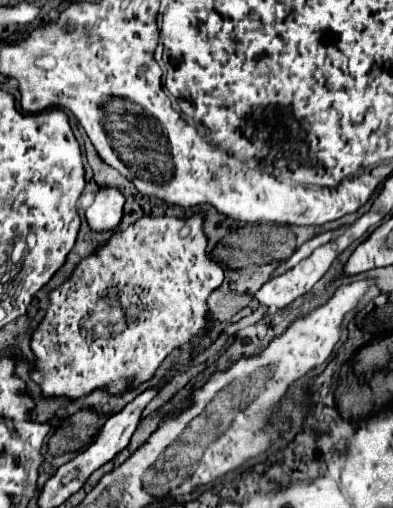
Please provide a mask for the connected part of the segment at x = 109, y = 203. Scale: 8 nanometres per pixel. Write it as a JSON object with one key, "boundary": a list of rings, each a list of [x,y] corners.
{"boundary":[[[101,186],[95,196],[95,202],[87,210],[87,222],[95,232],[113,232],[123,218],[125,198],[119,190]]]}

